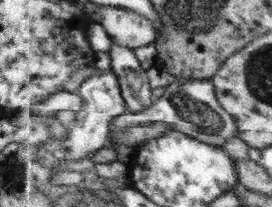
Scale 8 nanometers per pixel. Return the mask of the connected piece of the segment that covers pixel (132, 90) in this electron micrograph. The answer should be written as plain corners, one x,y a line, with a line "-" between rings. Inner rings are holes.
114,41
109,54
111,69
118,75
130,113
138,114
154,104
156,99
152,96
148,74
144,71
144,64
136,58
134,49

